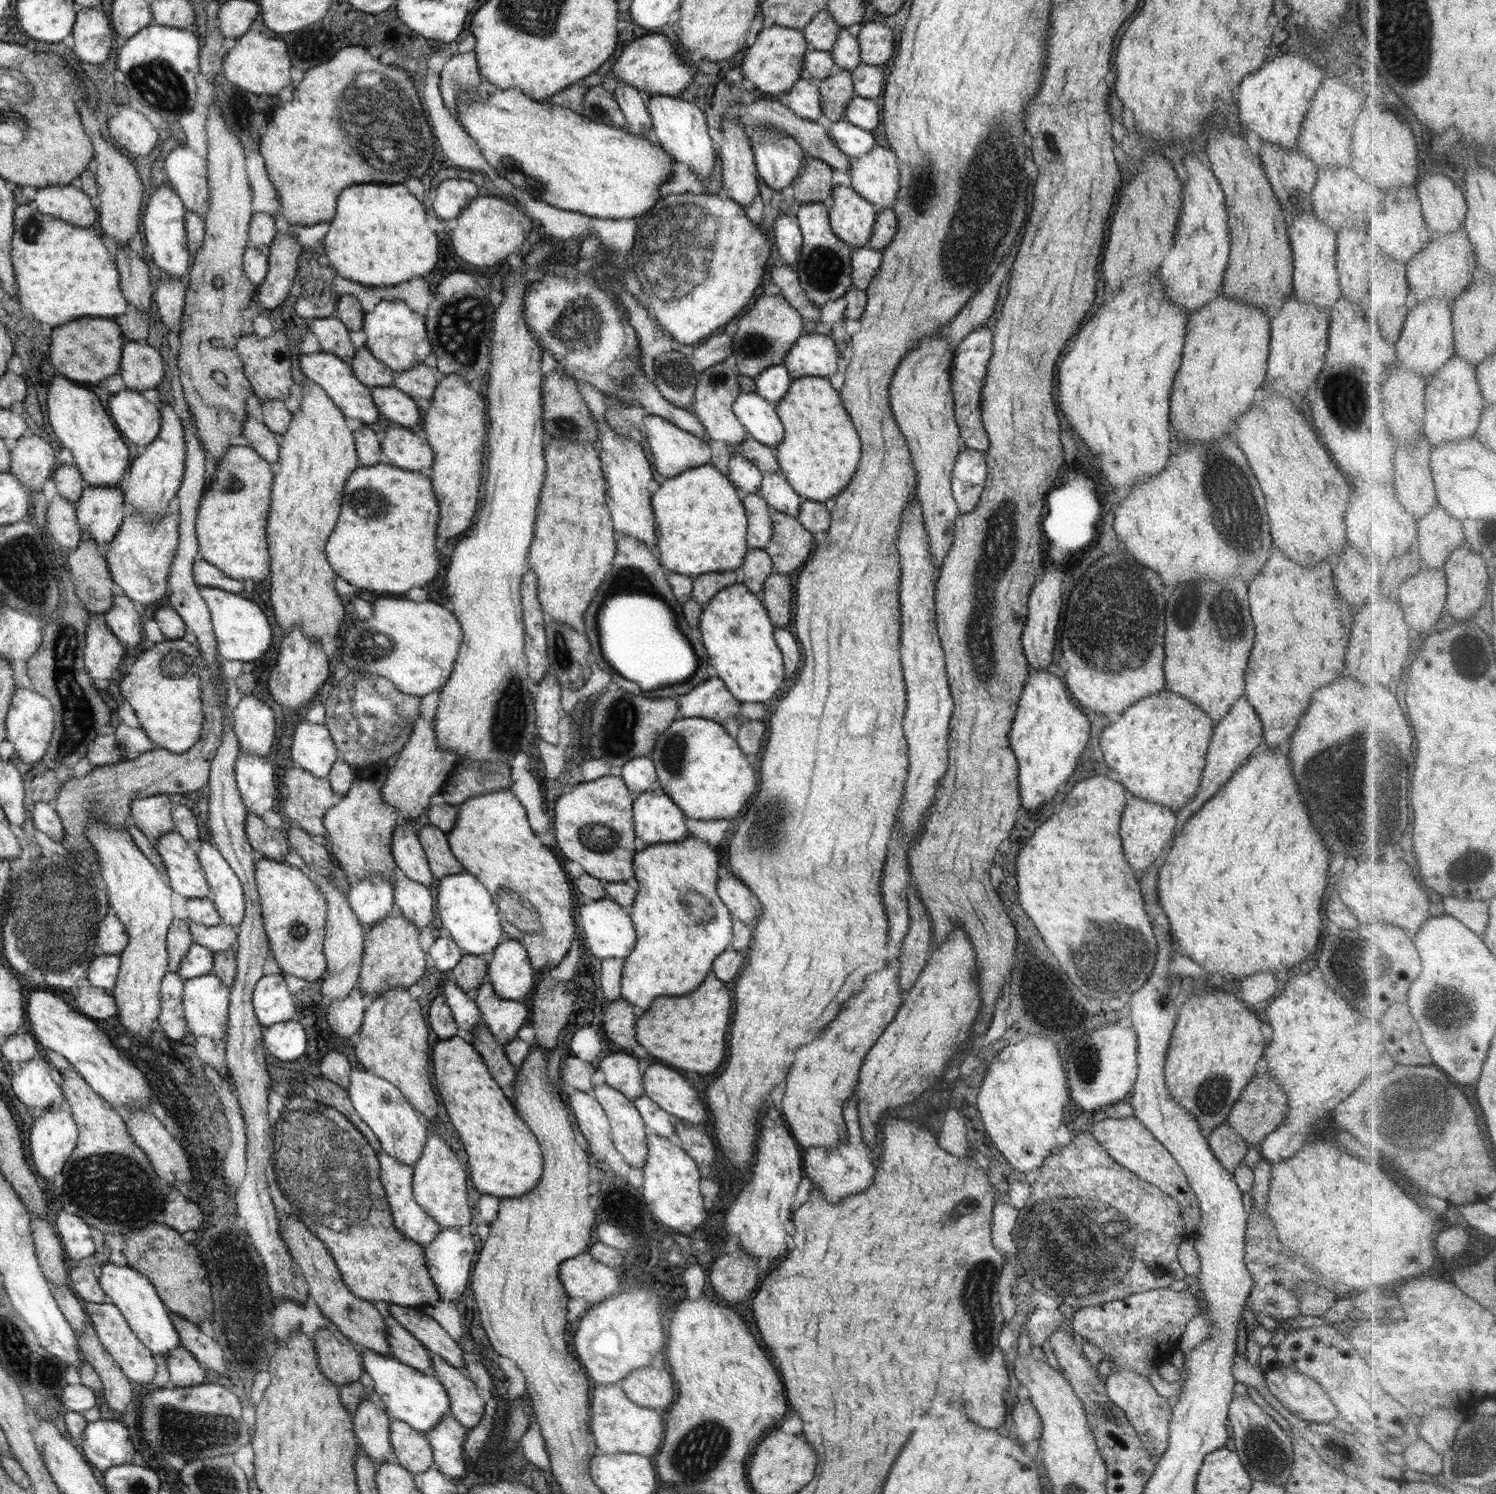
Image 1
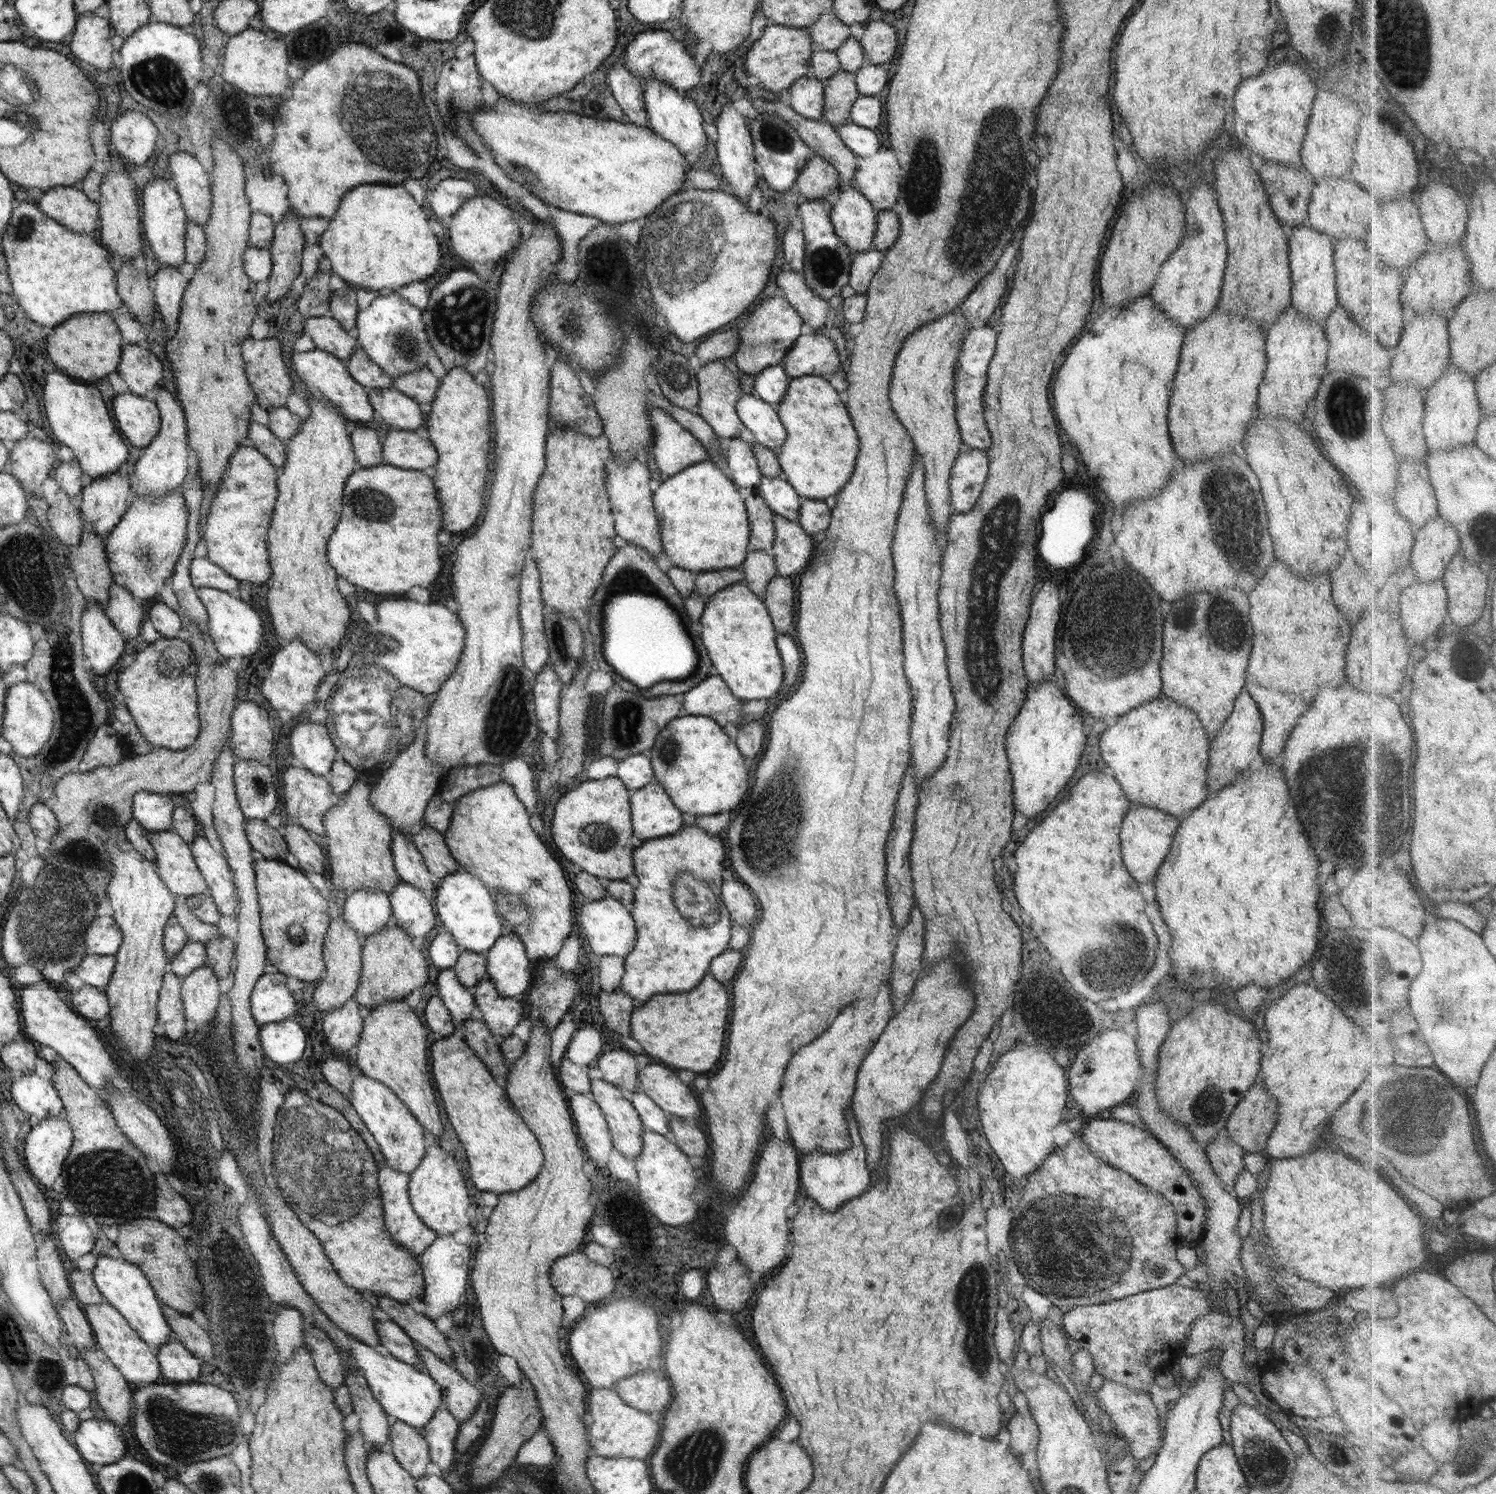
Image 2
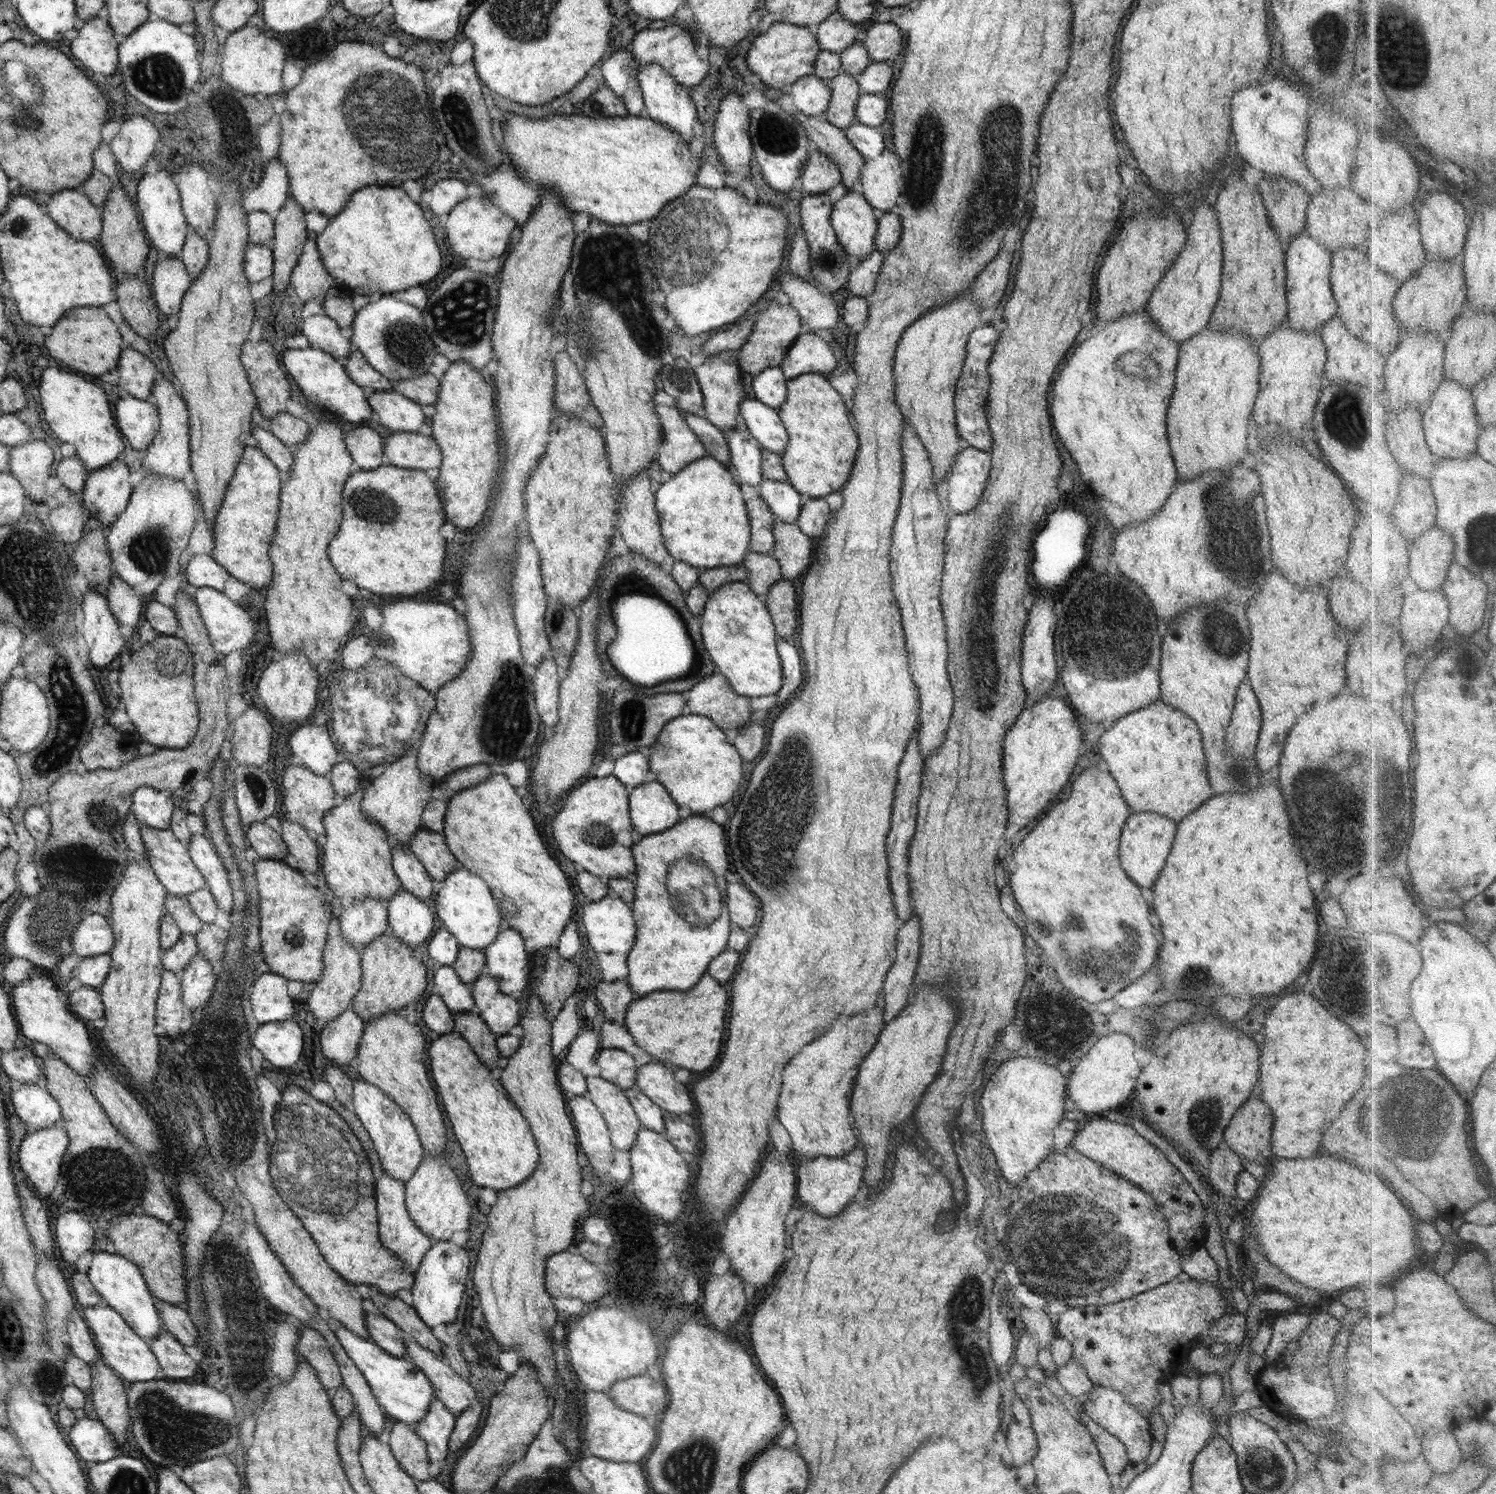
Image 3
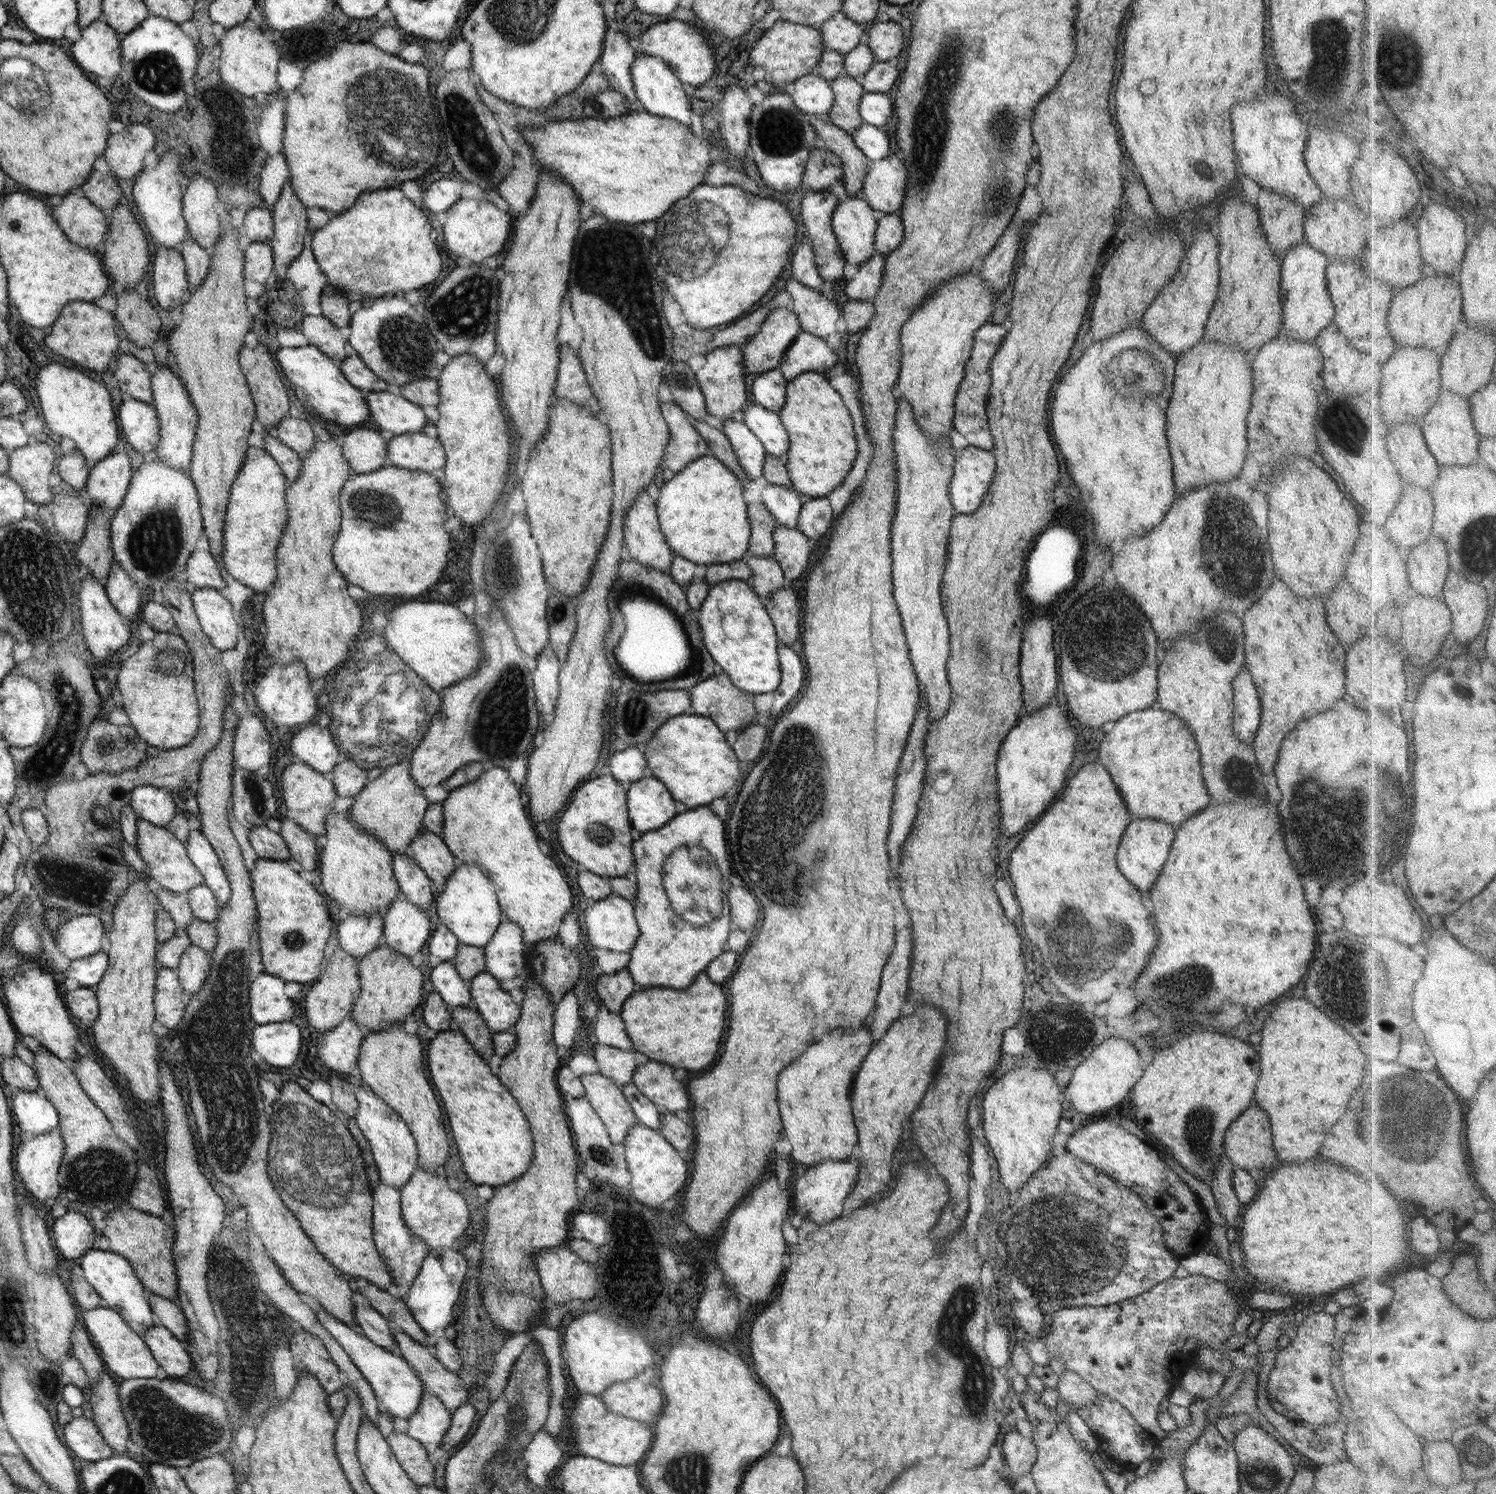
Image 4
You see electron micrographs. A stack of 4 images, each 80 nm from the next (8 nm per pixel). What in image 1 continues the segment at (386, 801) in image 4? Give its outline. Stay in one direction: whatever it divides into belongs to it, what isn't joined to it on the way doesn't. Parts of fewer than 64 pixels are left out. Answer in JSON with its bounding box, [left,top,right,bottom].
[382,715,458,820]

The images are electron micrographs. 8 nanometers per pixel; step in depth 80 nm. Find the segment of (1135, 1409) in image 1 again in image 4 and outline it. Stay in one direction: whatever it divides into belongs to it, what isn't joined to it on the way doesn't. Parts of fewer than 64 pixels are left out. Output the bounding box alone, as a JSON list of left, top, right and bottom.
[1077,1394,1159,1464]

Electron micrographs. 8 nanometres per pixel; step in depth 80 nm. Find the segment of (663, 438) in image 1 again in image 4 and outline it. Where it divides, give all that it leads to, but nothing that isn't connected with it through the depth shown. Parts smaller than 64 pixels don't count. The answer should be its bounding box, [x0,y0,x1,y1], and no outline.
[660,402,709,474]

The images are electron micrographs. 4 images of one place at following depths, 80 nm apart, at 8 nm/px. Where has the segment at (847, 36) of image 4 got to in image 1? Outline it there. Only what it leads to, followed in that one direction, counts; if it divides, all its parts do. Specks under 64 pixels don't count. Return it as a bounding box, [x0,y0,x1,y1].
[800,10,841,52]

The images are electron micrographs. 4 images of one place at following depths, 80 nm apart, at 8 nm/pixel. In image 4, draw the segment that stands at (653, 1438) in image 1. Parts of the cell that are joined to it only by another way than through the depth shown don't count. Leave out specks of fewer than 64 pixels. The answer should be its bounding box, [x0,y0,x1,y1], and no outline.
[567,1394,654,1466]

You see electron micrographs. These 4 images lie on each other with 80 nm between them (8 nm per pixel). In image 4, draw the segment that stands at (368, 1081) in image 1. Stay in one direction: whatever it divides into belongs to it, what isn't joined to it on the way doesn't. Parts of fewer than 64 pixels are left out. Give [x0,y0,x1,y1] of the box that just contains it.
[353,1084,419,1190]

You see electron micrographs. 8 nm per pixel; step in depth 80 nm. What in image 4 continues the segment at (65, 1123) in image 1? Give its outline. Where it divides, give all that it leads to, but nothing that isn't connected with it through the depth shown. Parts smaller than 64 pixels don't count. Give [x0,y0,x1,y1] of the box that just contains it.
[16,1129,67,1206]

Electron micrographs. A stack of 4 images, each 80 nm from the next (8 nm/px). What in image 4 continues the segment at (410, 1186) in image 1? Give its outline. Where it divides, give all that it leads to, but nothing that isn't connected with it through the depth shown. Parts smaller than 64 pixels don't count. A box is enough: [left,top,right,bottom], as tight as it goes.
[374,1185,429,1299]

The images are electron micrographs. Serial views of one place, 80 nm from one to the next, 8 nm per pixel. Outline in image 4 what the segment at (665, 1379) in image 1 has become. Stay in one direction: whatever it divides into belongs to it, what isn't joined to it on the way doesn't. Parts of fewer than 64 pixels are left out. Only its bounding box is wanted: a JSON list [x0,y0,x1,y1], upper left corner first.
[599,1376,666,1425]

